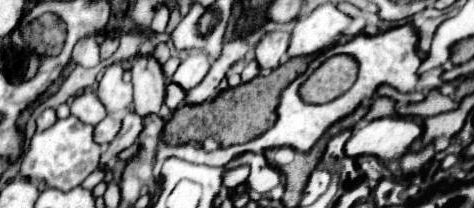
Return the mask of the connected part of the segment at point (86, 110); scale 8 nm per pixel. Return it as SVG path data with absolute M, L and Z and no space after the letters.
M85 90L71 102L71 114L85 124L99 124L105 118L105 108L93 90Z

